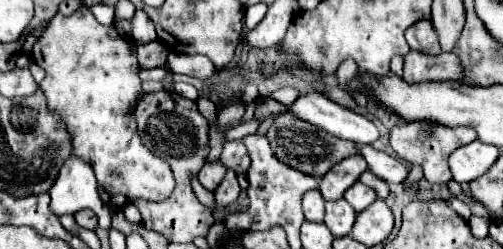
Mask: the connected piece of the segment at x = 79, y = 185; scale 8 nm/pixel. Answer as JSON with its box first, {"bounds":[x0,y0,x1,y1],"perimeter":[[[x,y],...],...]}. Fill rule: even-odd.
{"bounds":[49,156,111,230],"perimeter":[[[71,156],[69,162],[65,162],[49,194],[49,208],[55,216],[77,214],[79,210],[91,208],[99,216],[99,224],[105,226],[105,230],[111,228],[111,210],[99,198],[95,174],[91,166],[77,156]]]}

